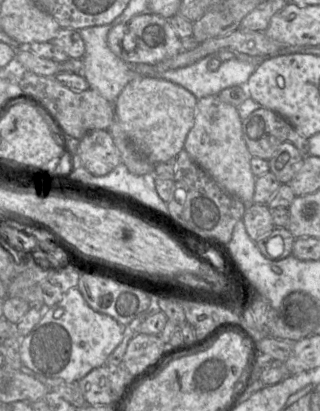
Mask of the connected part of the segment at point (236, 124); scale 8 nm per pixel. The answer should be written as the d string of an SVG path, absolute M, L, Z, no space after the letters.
M206 96L197 100L194 123L184 144L190 157L202 167L228 194L252 204L256 176L251 170L251 159L242 135L242 119L237 107L221 101L218 96Z

